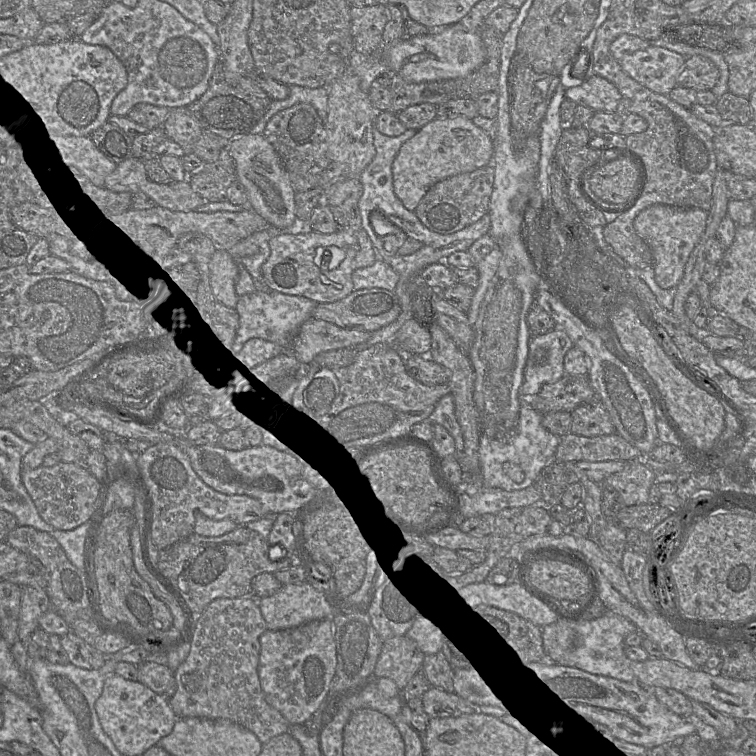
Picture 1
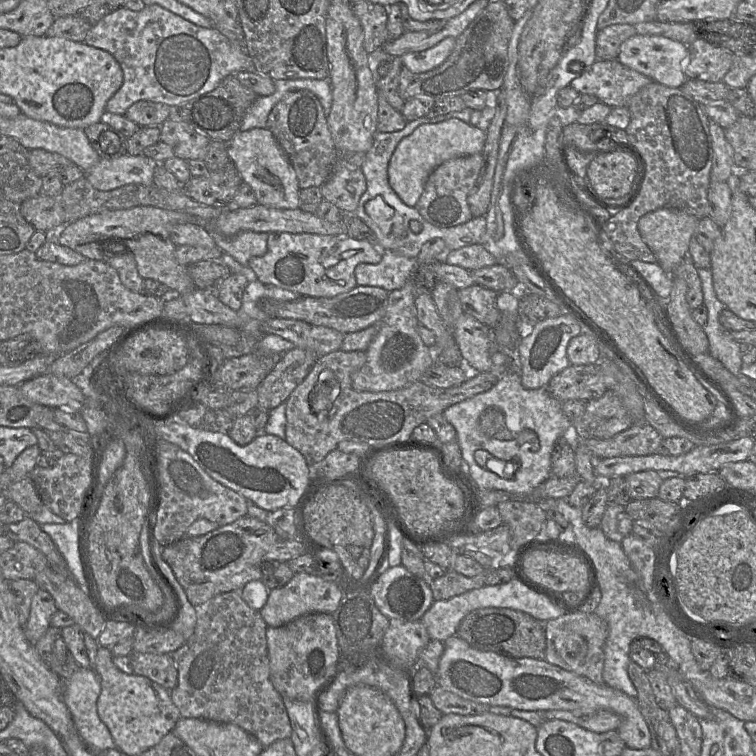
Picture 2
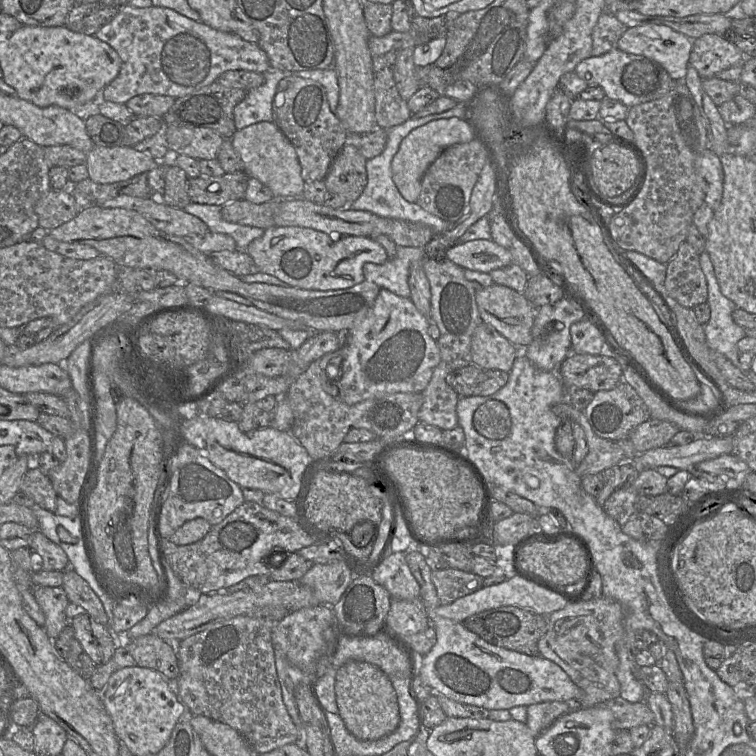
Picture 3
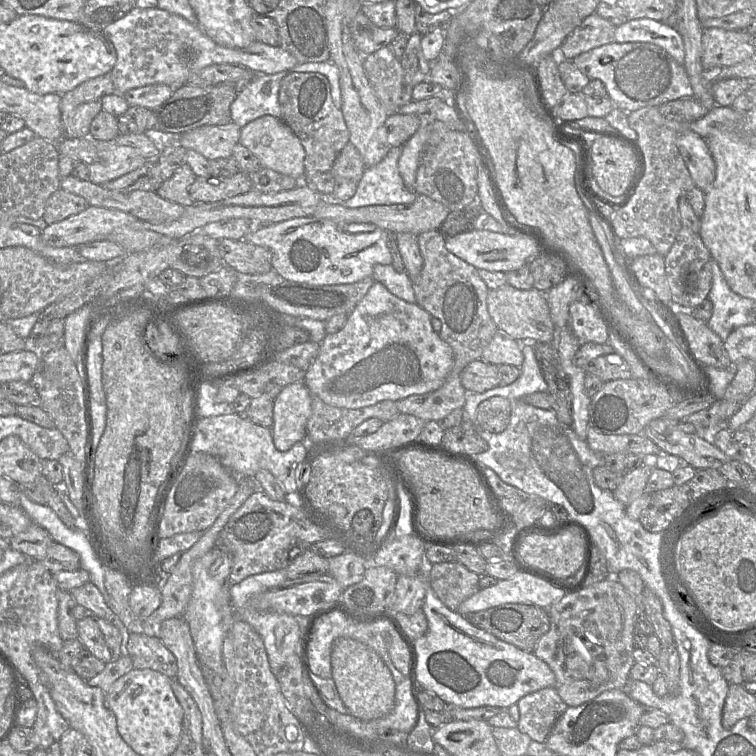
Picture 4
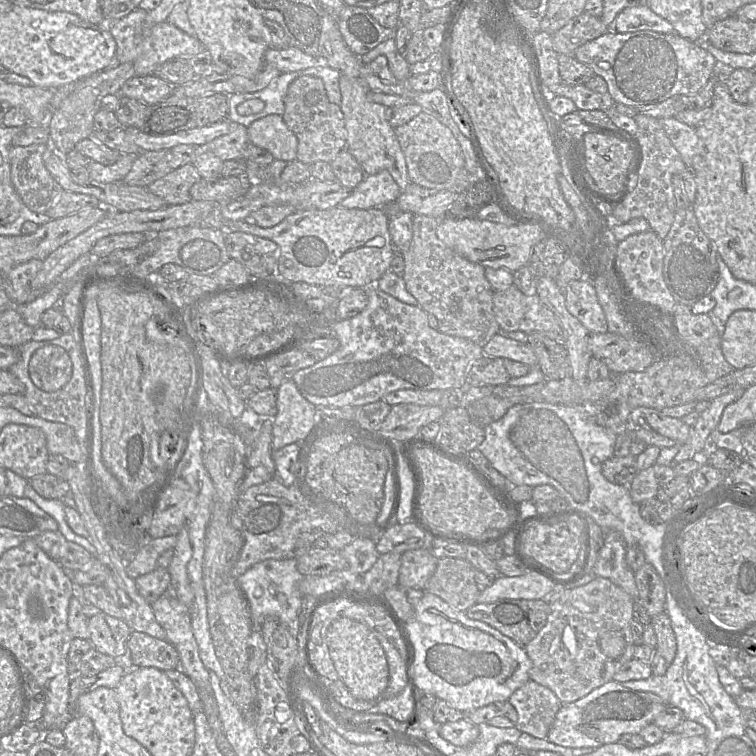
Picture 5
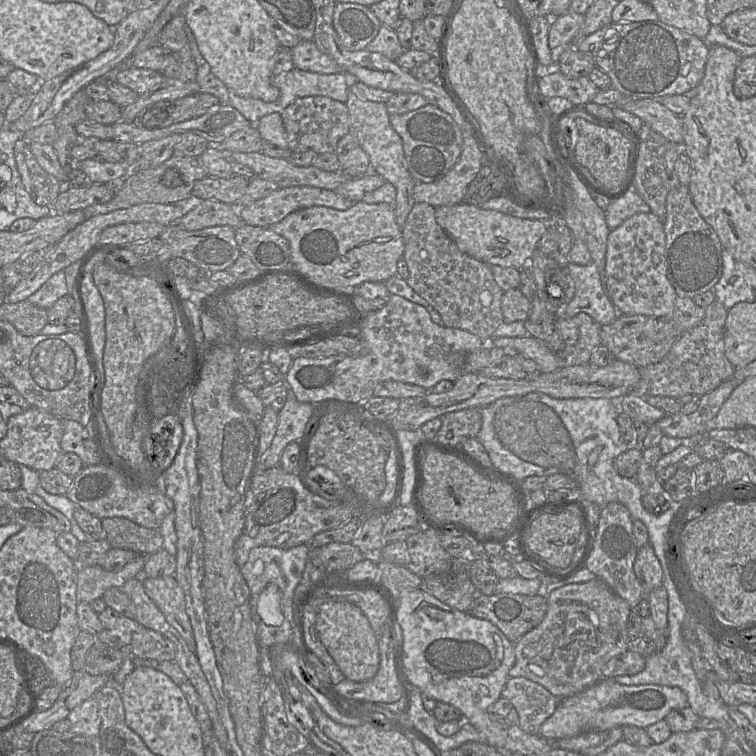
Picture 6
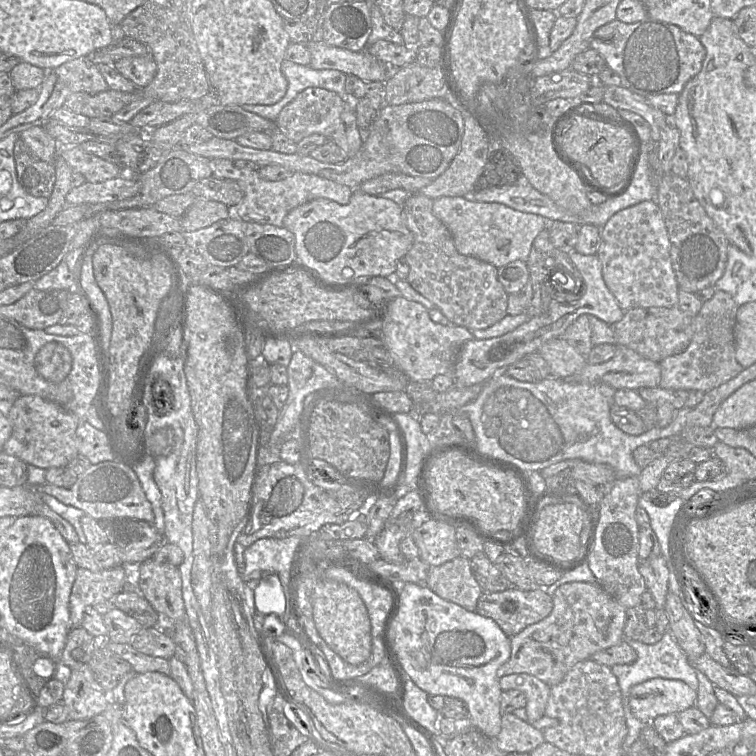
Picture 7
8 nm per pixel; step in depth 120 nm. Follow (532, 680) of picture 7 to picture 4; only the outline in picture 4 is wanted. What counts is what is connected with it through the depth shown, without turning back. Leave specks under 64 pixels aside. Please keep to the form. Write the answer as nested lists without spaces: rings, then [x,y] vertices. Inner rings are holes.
[[[543,688],[525,695],[517,702],[520,719],[517,723],[518,730],[528,735],[531,740],[543,743],[550,734],[553,726],[560,716],[569,707],[559,696],[555,688]]]

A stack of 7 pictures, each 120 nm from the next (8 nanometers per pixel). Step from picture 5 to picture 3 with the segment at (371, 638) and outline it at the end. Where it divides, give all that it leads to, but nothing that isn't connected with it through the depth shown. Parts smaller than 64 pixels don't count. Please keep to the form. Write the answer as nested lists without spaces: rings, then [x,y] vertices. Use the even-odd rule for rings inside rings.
[[[350,661],[341,666],[335,680],[338,715],[348,731],[360,740],[377,740],[394,732],[400,722],[395,689],[390,678],[377,666]]]

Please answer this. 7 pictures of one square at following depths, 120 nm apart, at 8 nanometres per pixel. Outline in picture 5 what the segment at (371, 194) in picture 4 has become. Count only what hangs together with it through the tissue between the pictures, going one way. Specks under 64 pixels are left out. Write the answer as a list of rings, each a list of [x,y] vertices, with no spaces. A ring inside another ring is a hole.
[[[387,170],[374,175],[366,175],[339,206],[345,209],[370,209],[383,207],[394,202],[401,194],[401,190]]]

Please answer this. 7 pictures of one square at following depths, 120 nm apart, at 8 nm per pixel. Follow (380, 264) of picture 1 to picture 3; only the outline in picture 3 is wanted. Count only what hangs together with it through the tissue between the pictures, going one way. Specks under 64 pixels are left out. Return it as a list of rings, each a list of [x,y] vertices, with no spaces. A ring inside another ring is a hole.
[[[397,245],[396,256],[379,265],[365,263],[363,273],[365,280],[376,283],[394,294],[409,298],[408,278],[414,265],[422,264],[423,248],[404,247]]]

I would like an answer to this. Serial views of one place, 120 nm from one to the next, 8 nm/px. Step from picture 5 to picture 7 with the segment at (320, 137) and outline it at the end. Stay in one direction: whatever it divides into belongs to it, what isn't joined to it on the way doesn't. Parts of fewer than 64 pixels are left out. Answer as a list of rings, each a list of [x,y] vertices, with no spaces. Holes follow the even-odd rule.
[[[317,87],[306,88],[281,110],[275,120],[275,127],[295,143],[311,134],[322,134],[331,138],[339,125],[343,110],[344,101],[335,92]]]

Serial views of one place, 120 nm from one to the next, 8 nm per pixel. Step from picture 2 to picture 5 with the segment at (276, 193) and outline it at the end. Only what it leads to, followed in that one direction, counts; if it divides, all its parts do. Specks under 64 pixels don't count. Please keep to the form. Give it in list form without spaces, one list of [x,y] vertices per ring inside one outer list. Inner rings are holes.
[[[267,115],[247,127],[249,143],[270,152],[275,160],[297,159],[298,140],[281,115]]]

